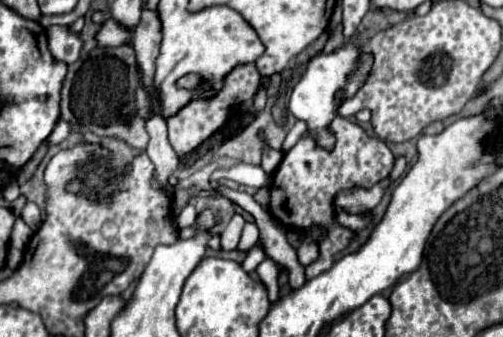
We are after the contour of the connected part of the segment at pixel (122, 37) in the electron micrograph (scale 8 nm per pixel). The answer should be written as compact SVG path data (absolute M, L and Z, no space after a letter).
M108 19L102 25L102 31L96 35L96 39L98 39L100 47L118 47L122 43L130 43L132 33L126 27L122 27L120 23L116 23L114 19Z

